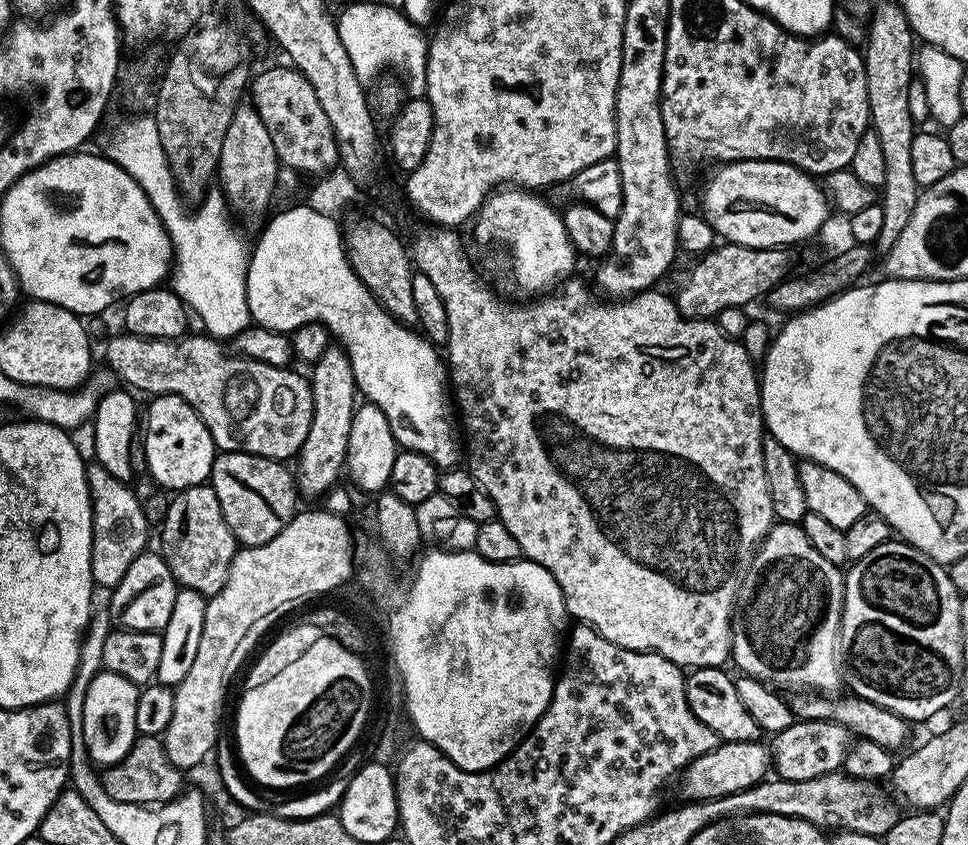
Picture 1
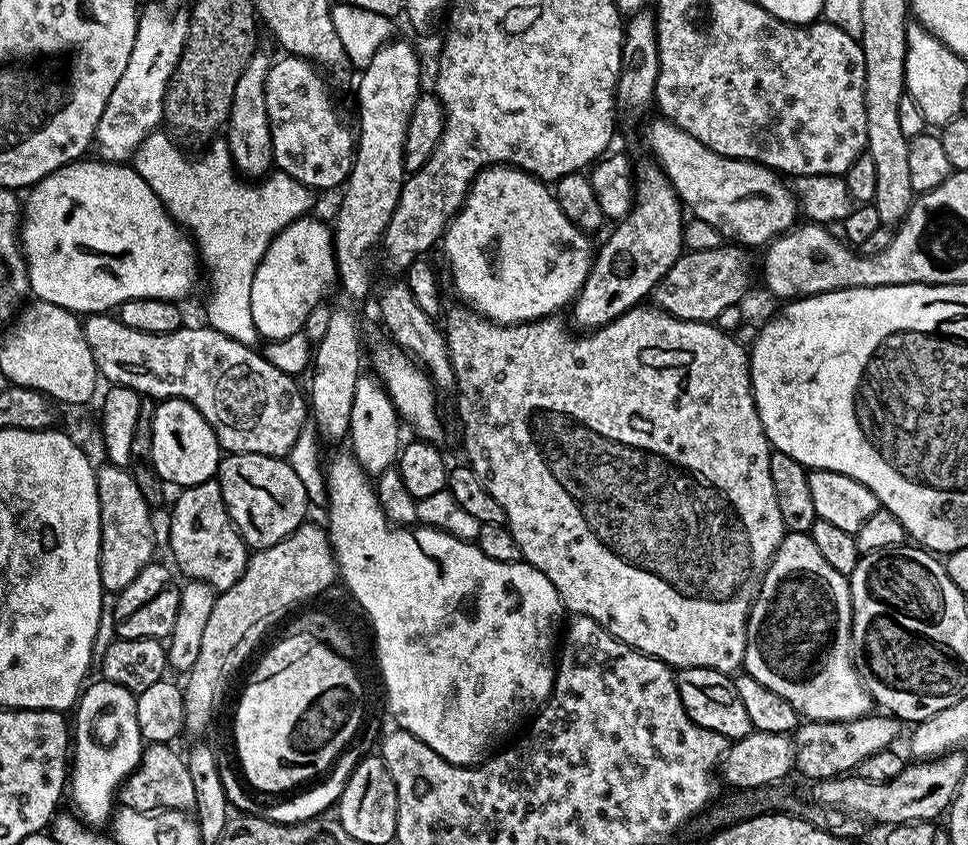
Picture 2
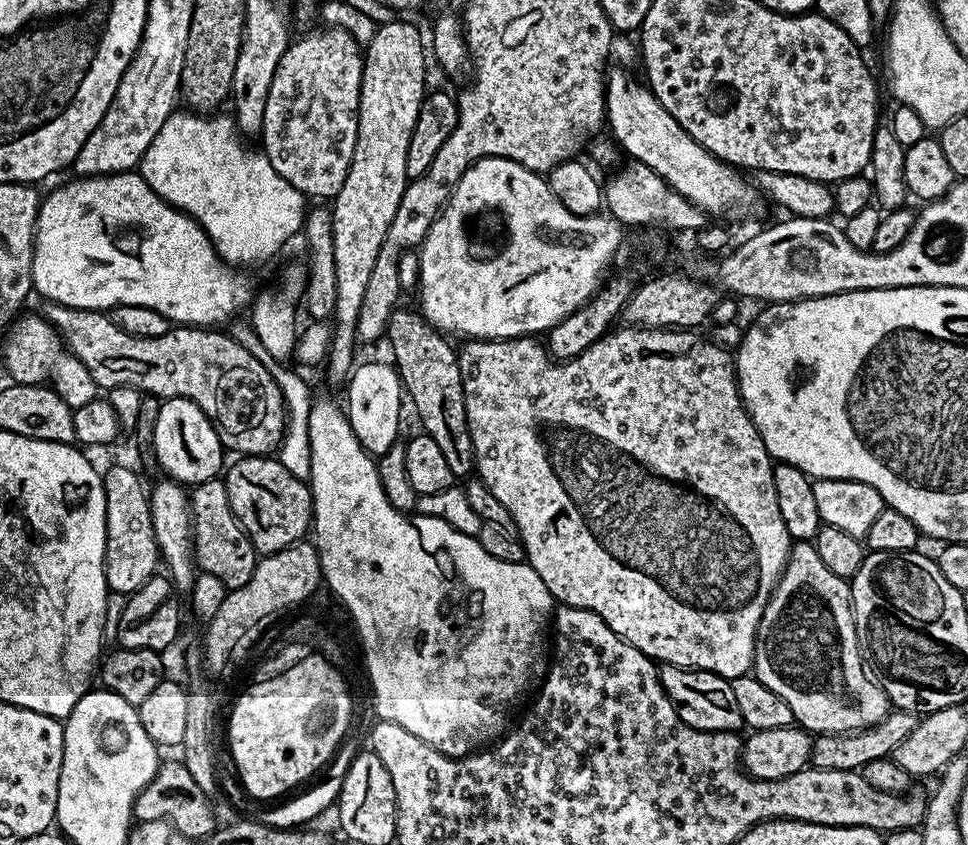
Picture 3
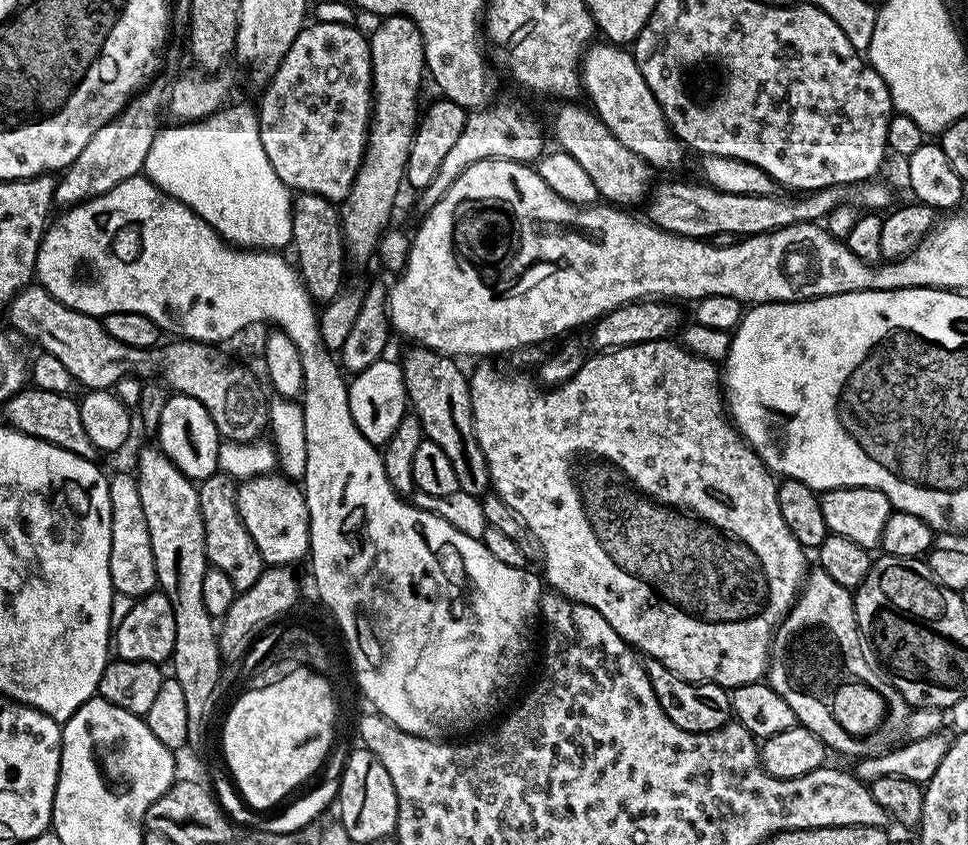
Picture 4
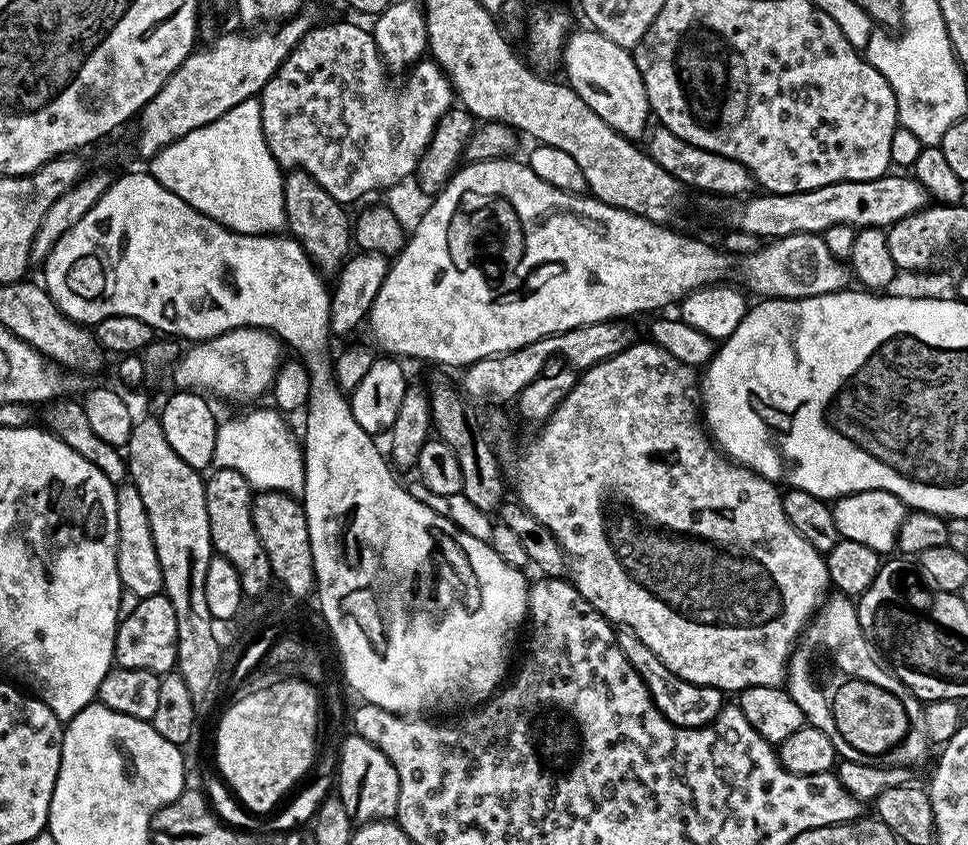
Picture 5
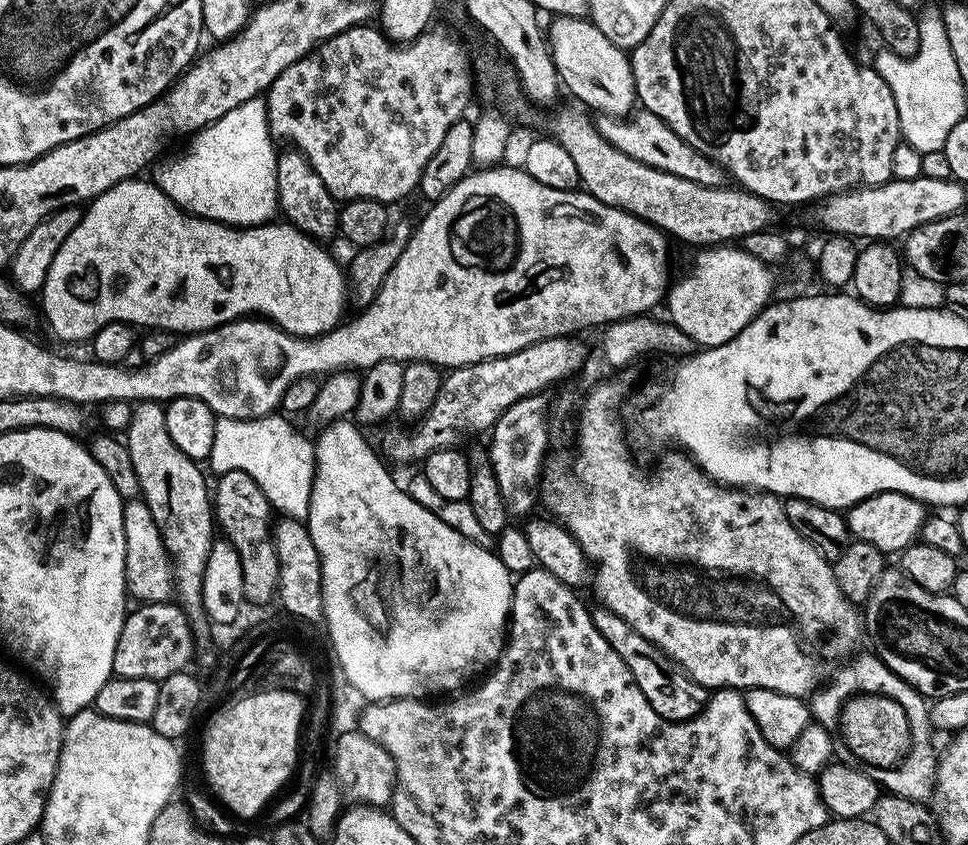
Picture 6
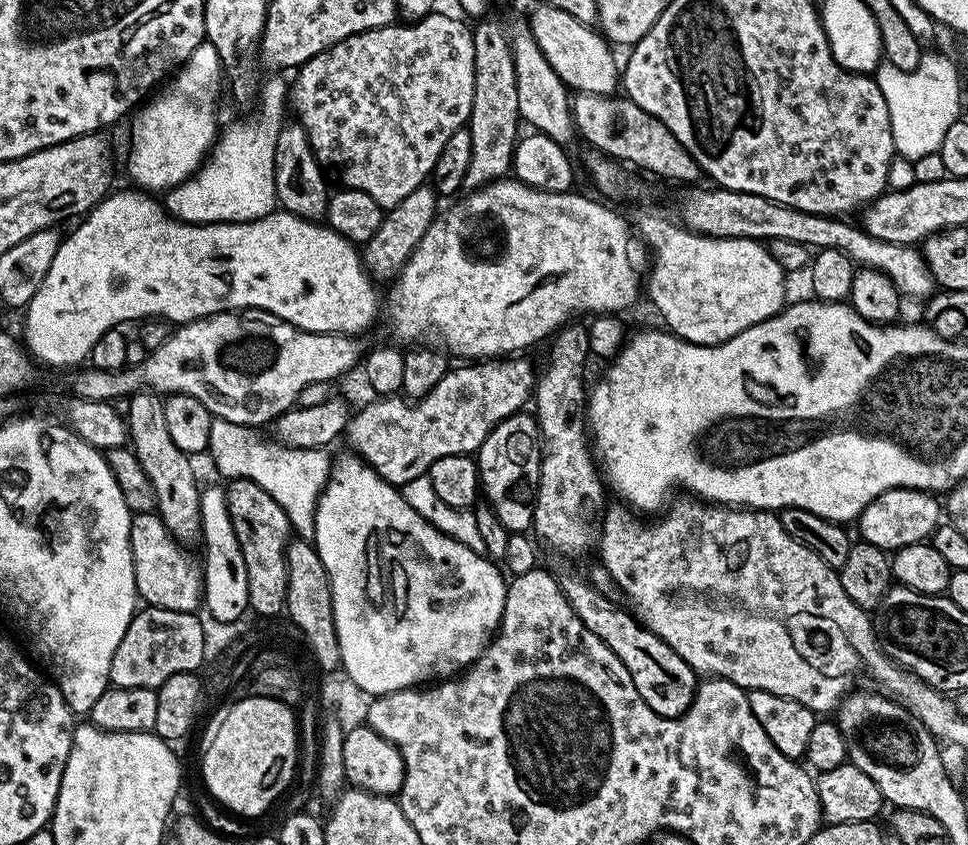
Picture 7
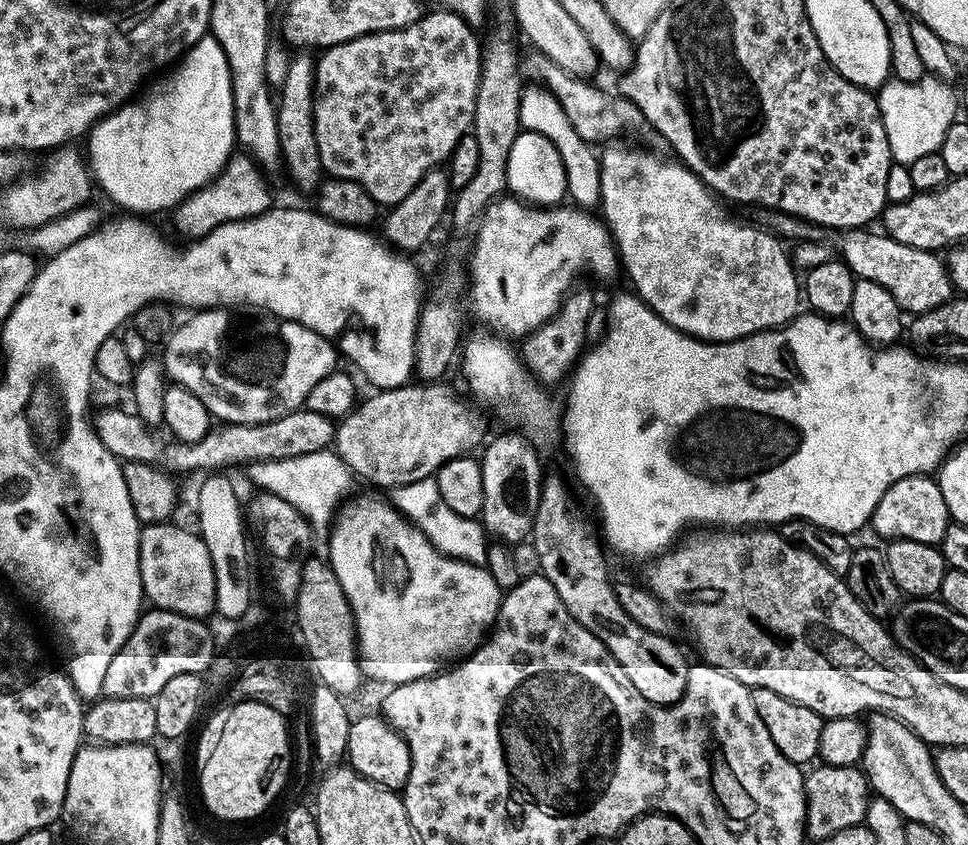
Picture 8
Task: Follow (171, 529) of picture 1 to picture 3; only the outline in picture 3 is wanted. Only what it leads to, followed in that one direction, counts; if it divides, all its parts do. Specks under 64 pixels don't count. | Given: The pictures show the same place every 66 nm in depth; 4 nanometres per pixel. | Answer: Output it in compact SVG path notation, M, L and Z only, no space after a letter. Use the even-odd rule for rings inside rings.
M223 479L207 480L191 489L188 511L192 516L192 555L200 572L214 574L231 590L244 586L254 574L258 553L230 506Z

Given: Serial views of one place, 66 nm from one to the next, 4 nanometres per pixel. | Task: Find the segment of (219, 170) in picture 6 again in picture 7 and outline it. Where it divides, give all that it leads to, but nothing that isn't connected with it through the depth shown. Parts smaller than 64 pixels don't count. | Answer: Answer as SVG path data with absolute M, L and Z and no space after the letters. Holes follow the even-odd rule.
M272 74L263 81L255 105L256 117L245 124L232 124L221 131L212 145L210 155L196 173L188 180L183 180L177 188L169 188L166 192L166 207L169 216L177 220L185 220L187 224L241 224L247 220L257 220L269 216L277 207L276 183L274 182L274 146L281 128L286 123L286 101L290 96L290 80L284 74Z

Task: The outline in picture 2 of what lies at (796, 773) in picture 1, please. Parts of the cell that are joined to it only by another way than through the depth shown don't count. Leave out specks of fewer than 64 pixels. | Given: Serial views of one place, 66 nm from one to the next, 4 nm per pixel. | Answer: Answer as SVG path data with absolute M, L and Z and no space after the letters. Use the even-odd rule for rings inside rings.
M891 714L876 715L860 716L856 720L808 720L801 723L794 733L795 771L801 772L808 782L846 776L855 773L862 758L870 758L870 754L892 748L900 736L901 721Z

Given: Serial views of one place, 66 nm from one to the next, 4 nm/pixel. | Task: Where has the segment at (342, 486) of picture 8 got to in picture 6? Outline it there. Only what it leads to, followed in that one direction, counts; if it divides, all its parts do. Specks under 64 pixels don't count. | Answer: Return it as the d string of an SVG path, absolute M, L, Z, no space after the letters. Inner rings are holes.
M278 412L257 419L219 417L208 466L215 475L242 470L258 483L277 513L289 519L305 521L316 473L316 450L315 443L298 432L291 422L289 417Z

